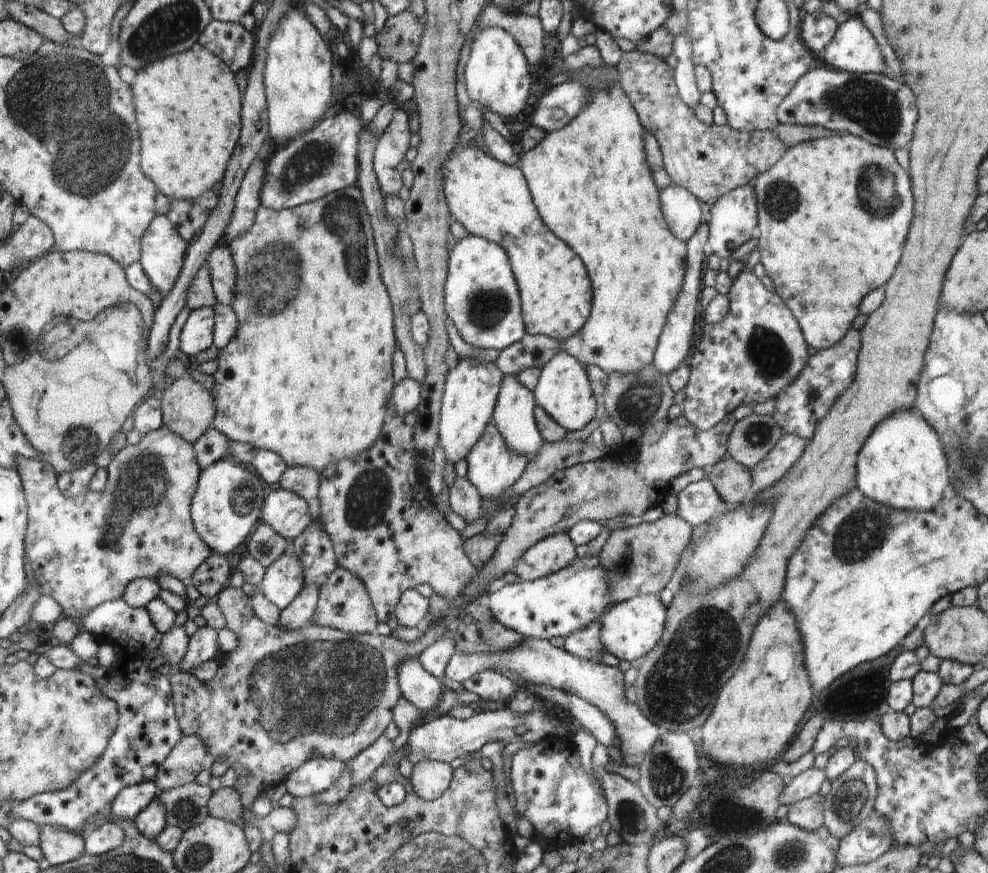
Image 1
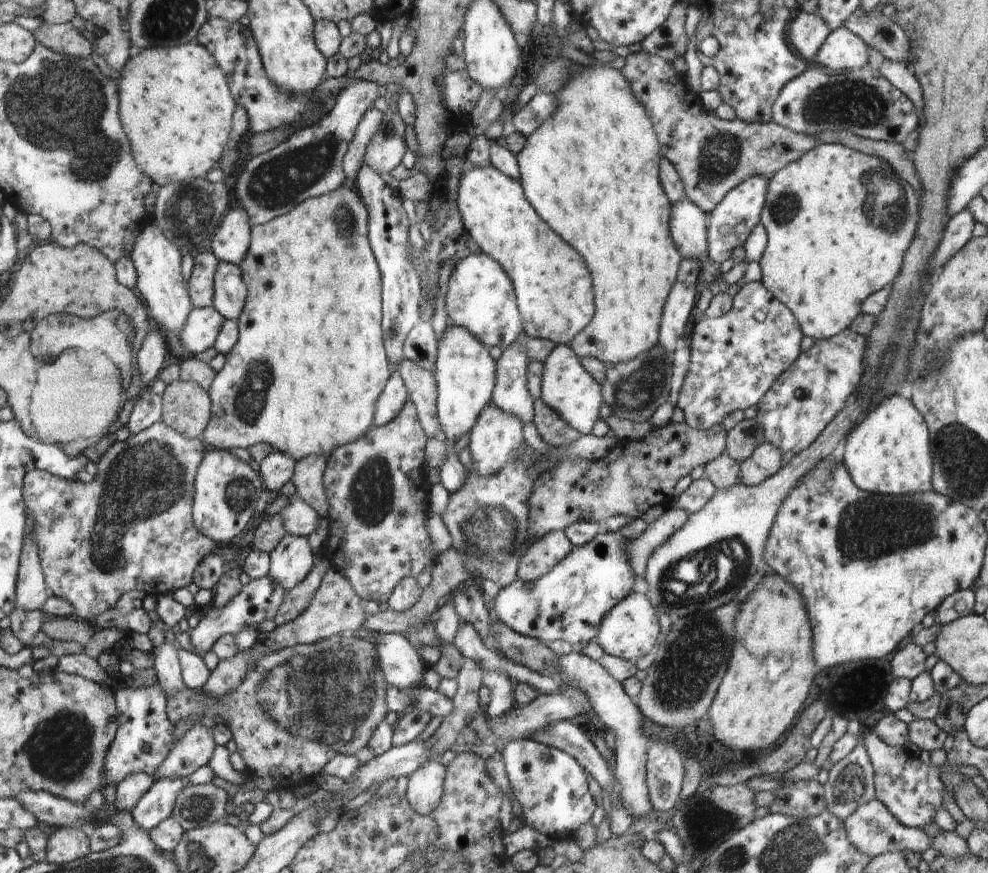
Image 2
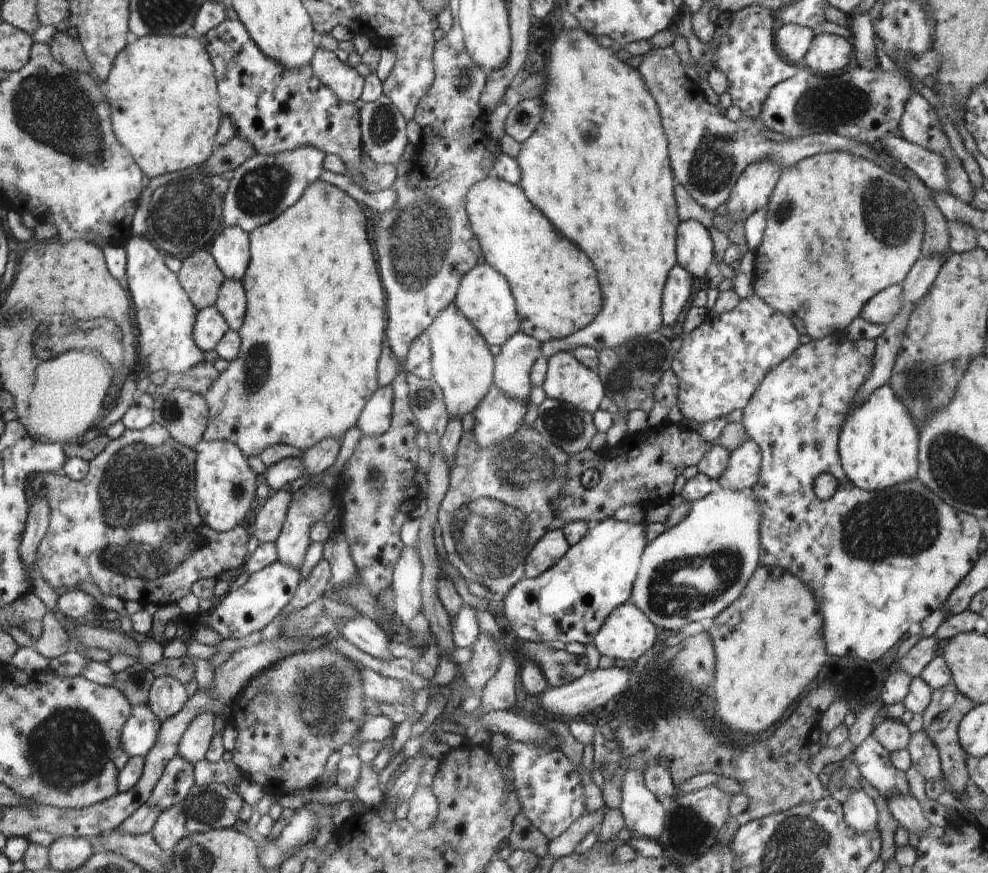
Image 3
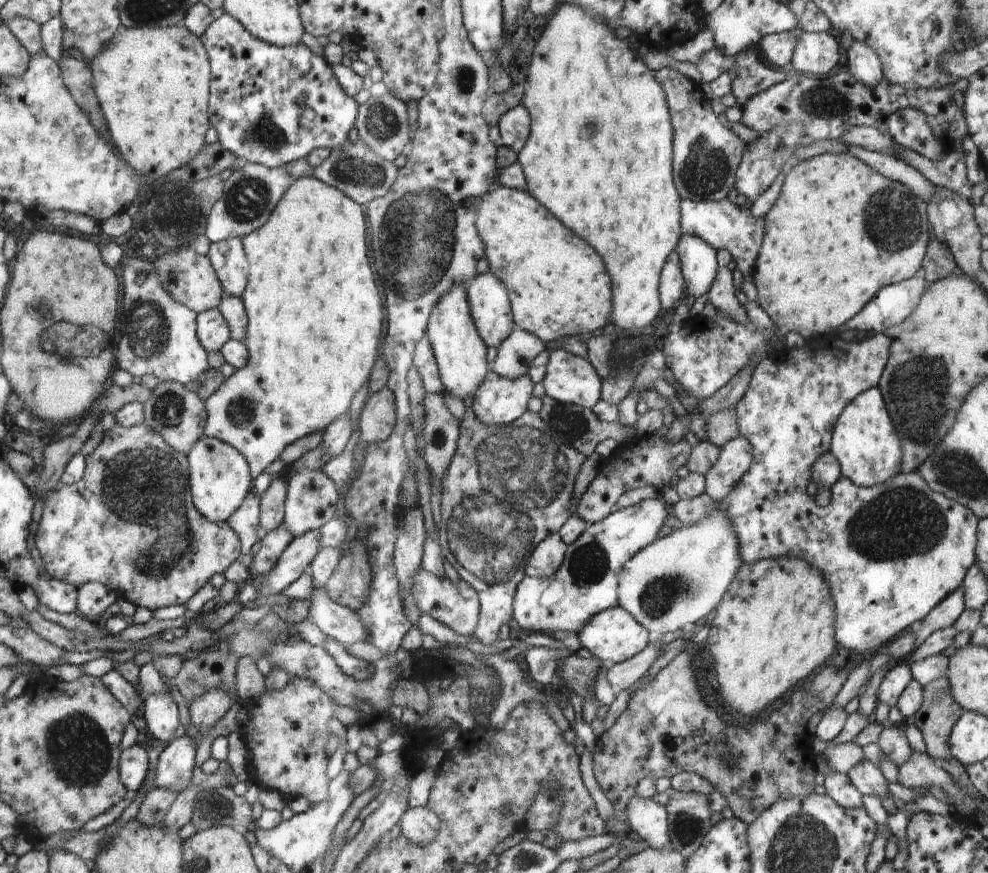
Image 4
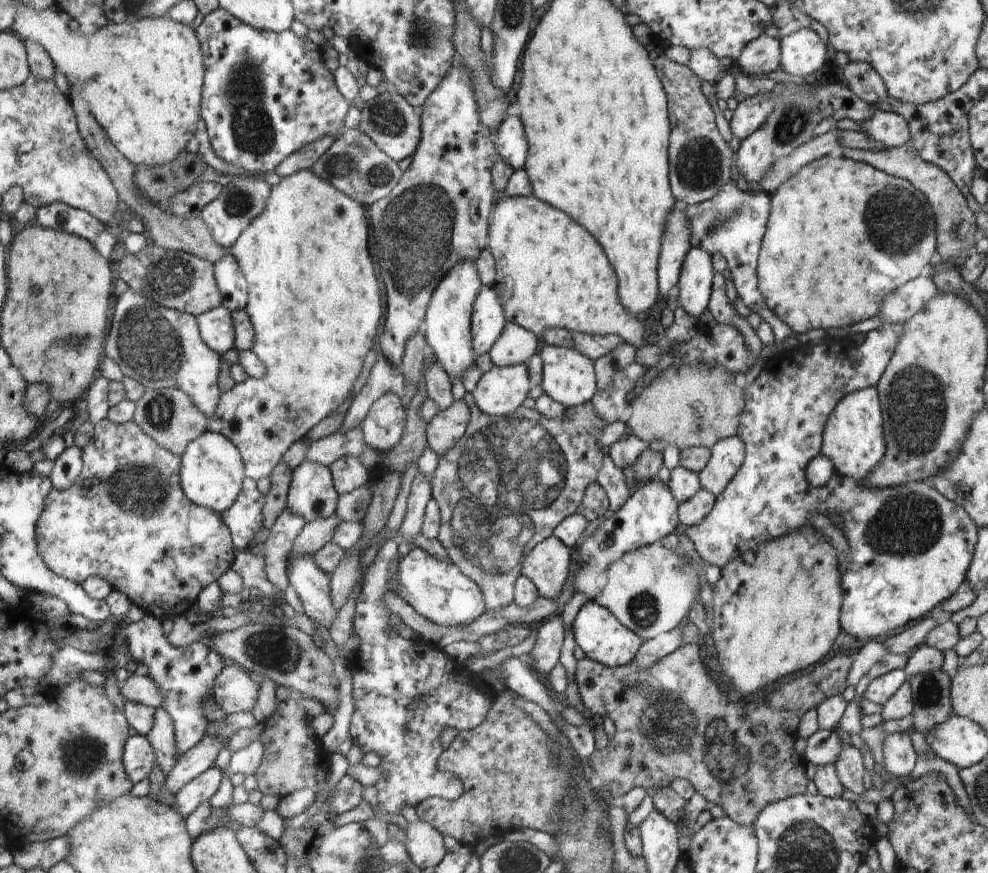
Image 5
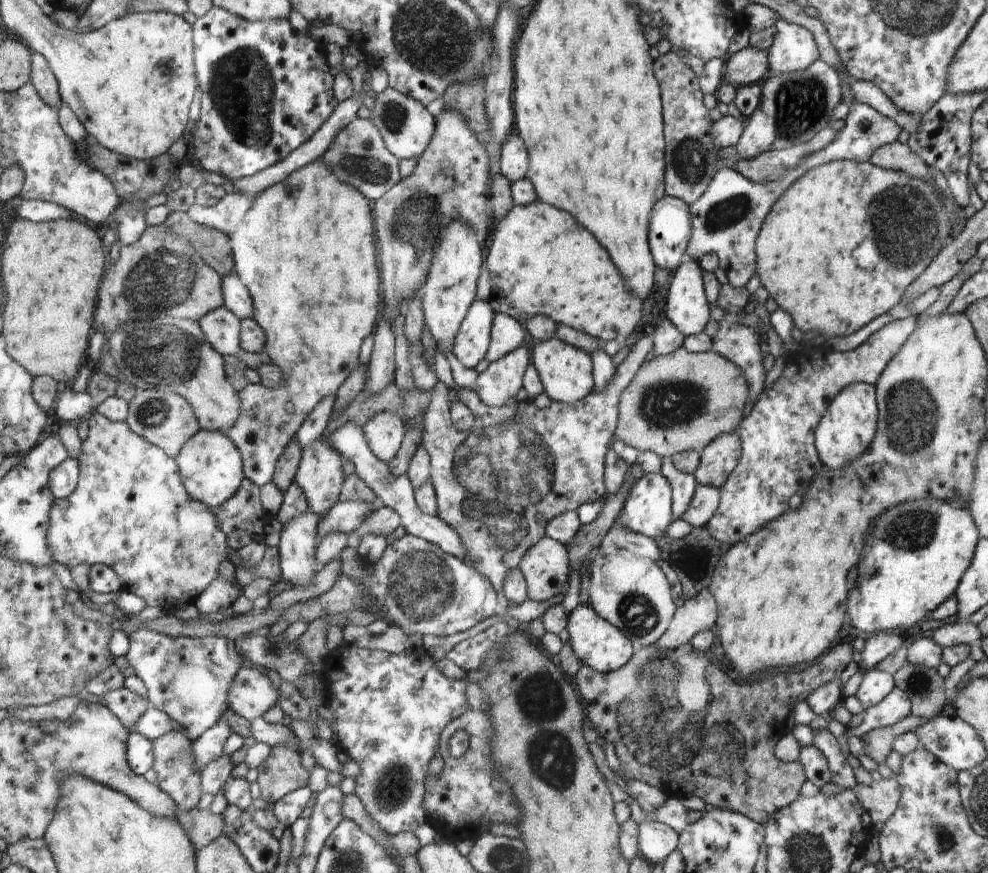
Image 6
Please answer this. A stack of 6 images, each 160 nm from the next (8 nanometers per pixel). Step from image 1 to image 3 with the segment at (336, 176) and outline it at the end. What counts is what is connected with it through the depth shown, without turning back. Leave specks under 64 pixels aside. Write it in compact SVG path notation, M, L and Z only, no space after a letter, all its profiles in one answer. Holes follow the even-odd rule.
M316 48L312 66L320 80L330 86L340 100L354 103L360 98L364 86L362 76L354 66L340 61L332 51ZM309 146L293 150L292 153L252 155L233 170L234 176L229 180L228 192L225 194L221 210L222 228L239 226L249 233L268 224L283 210L294 205L310 184L320 180L324 157L326 154L323 151Z

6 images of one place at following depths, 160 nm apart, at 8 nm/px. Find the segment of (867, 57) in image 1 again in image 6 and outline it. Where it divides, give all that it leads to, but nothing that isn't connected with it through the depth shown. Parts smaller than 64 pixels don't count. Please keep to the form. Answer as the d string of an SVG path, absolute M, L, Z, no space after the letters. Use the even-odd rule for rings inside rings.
M780 18L776 21L776 34L768 48L767 76L807 69L819 58L814 34L803 26Z

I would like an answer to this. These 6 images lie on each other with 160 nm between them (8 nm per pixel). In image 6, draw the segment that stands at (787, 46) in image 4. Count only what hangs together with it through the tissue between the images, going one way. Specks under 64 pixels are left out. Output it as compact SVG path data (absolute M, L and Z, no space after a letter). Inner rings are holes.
M748 46L726 59L724 76L728 83L738 88L762 82L768 70L767 52L758 52Z

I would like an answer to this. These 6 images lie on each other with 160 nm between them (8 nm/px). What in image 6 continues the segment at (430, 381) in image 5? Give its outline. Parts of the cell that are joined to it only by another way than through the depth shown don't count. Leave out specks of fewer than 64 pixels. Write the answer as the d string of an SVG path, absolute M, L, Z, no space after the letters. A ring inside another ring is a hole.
M651 336L642 337L630 348L630 351L624 361L616 367L611 383L603 388L602 390L595 390L588 394L587 397L581 398L574 404L566 404L561 402L550 403L543 409L533 408L529 405L524 412L524 409L520 404L512 406L488 406L480 400L477 392L472 388L457 388L455 393L443 383L438 381L436 386L432 390L432 396L428 408L423 414L423 435L421 438L421 445L426 449L429 454L429 461L431 464L431 471L429 479L433 484L436 500L437 500L437 517L443 520L448 526L451 526L462 539L463 545L466 547L467 556L465 557L468 564L475 567L480 574L484 575L490 580L497 594L503 590L503 582L506 580L506 576L510 573L510 570L516 568L522 564L522 558L527 550L534 546L545 534L547 522L554 518L557 514L563 513L564 511L577 511L578 507L587 502L595 502L605 493L605 482L604 482L604 468L605 456L608 452L608 444L614 440L615 428L619 420L619 400L622 396L622 392L626 390L627 386L631 384L631 380L635 377L638 369L646 361L646 354L653 350L653 340ZM457 398L460 400L474 415L475 423L470 430L457 431L453 422L451 421L451 409L450 404L452 399Z

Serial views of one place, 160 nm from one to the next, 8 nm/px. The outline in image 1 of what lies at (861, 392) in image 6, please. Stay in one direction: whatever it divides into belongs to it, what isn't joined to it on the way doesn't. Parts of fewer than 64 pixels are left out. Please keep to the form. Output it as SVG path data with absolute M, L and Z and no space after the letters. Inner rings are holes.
M898 410L880 422L864 442L858 458L856 487L880 506L926 512L936 508L951 485L947 462L938 434L928 422L911 410Z

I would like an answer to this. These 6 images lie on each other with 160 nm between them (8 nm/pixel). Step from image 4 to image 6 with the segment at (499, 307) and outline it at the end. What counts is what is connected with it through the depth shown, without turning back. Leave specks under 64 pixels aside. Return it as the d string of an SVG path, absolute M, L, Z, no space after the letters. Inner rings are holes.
M474 301L467 310L451 351L466 368L476 365L487 356L491 342L491 322L495 312L488 301Z

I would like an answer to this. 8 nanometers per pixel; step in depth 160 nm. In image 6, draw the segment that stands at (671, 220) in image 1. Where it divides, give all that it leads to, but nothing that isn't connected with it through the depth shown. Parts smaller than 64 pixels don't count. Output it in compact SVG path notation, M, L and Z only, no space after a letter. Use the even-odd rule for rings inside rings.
M684 254L670 277L671 282L665 298L666 318L685 337L690 336L690 334L702 332L704 326L706 326L706 322L710 320L710 310L708 310L708 302L706 302L707 293L703 281L703 272L704 270L702 270L699 261Z

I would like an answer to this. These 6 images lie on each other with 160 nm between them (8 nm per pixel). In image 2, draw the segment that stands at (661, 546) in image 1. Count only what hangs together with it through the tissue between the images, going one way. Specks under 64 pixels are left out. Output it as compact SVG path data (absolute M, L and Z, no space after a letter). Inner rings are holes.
M668 505L664 513L648 525L642 536L638 539L627 540L627 551L632 568L641 576L642 582L646 574L647 560L660 545L683 528L689 516L687 510Z

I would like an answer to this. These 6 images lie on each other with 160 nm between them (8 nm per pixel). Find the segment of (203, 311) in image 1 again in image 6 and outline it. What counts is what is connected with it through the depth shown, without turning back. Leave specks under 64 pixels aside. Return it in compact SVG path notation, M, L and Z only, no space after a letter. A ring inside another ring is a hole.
M222 306L200 319L203 333L220 354L234 354L241 350L242 326L240 318Z

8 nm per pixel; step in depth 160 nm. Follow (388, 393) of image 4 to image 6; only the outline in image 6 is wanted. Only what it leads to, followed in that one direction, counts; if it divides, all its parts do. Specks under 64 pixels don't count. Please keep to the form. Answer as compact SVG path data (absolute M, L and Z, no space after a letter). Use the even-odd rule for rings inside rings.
M384 411L372 417L362 429L370 452L388 464L402 444L406 422L396 413Z

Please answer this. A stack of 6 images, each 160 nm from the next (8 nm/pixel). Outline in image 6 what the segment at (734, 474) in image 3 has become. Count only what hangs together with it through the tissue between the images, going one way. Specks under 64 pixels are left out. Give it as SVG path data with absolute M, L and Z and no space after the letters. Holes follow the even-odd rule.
M722 433L701 452L698 468L693 472L700 485L720 489L740 458L739 434Z

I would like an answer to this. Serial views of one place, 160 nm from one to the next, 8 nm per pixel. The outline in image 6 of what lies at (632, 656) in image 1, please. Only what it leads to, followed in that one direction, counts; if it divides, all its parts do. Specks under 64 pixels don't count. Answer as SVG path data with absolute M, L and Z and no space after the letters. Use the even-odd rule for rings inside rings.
M579 604L567 618L565 626L569 634L569 645L581 663L592 667L596 672L612 673L620 670L634 656L631 639L619 631L612 623L603 619L590 604Z

